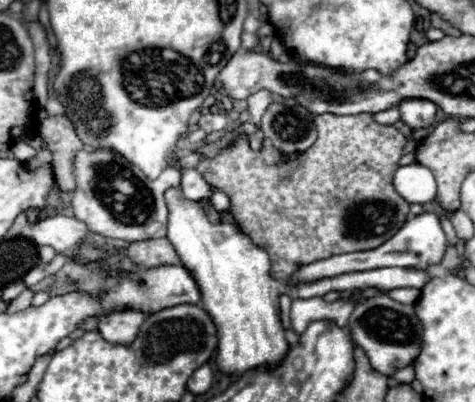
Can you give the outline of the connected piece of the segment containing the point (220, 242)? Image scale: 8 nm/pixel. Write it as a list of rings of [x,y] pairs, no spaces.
[[[212,186],[212,194],[208,202],[220,214],[220,222],[212,224],[208,214],[196,200],[184,198],[180,188],[168,188],[166,194],[168,204],[168,240],[172,242],[176,254],[182,260],[182,266],[192,274],[200,288],[204,310],[212,316],[218,328],[218,358],[216,364],[222,372],[232,374],[234,378],[242,376],[246,370],[256,366],[276,366],[280,358],[288,352],[288,342],[284,338],[284,328],[280,324],[280,296],[288,294],[292,300],[296,298],[314,298],[324,296],[330,290],[346,292],[346,290],[362,290],[376,286],[384,292],[394,288],[422,288],[430,276],[426,270],[418,268],[378,268],[368,272],[348,272],[334,278],[322,278],[314,282],[304,282],[300,286],[278,282],[270,276],[270,256],[264,248],[256,246],[248,234],[244,234],[236,224],[224,222],[228,214],[232,214],[230,198]]]

